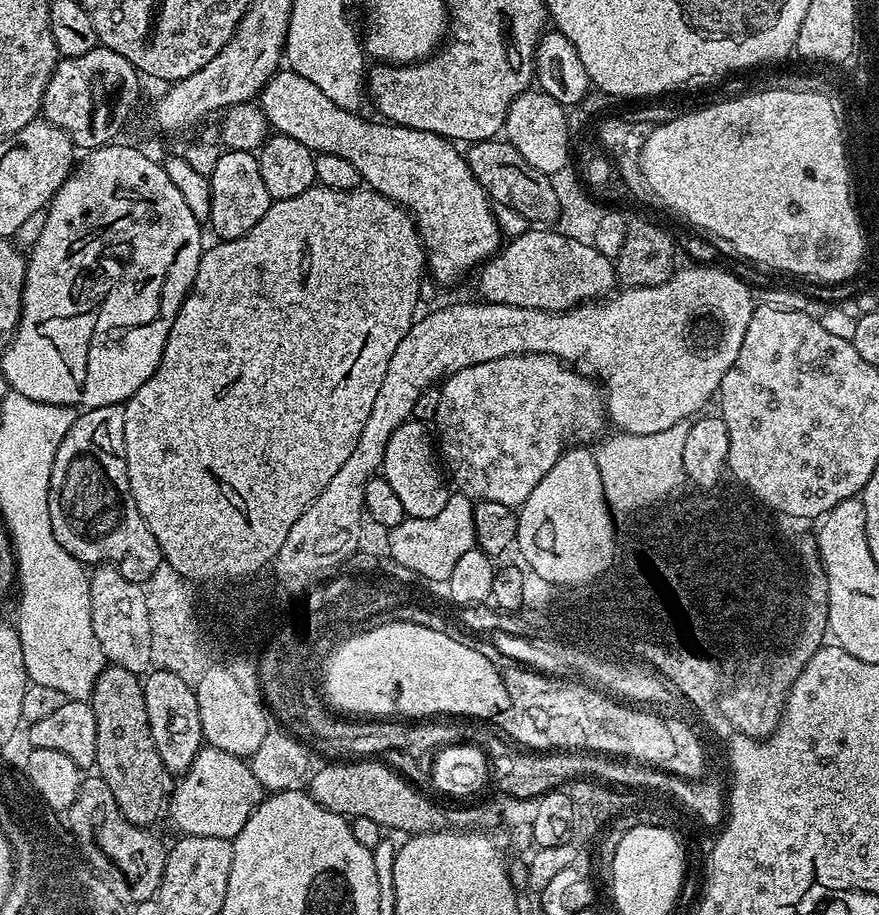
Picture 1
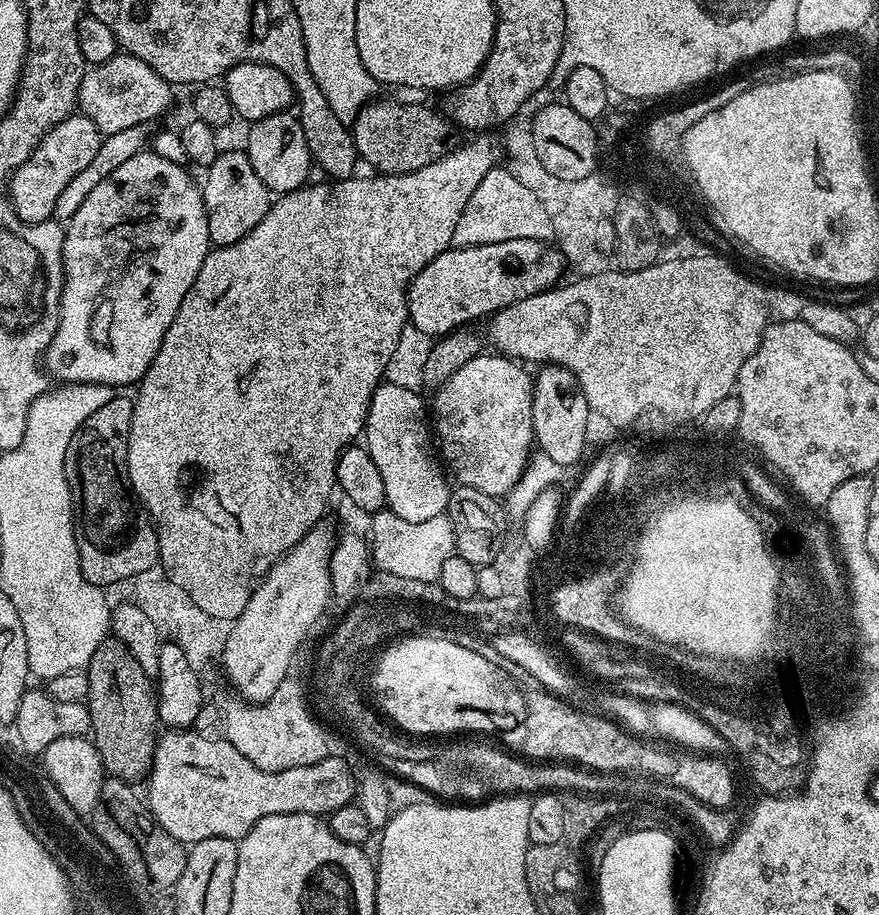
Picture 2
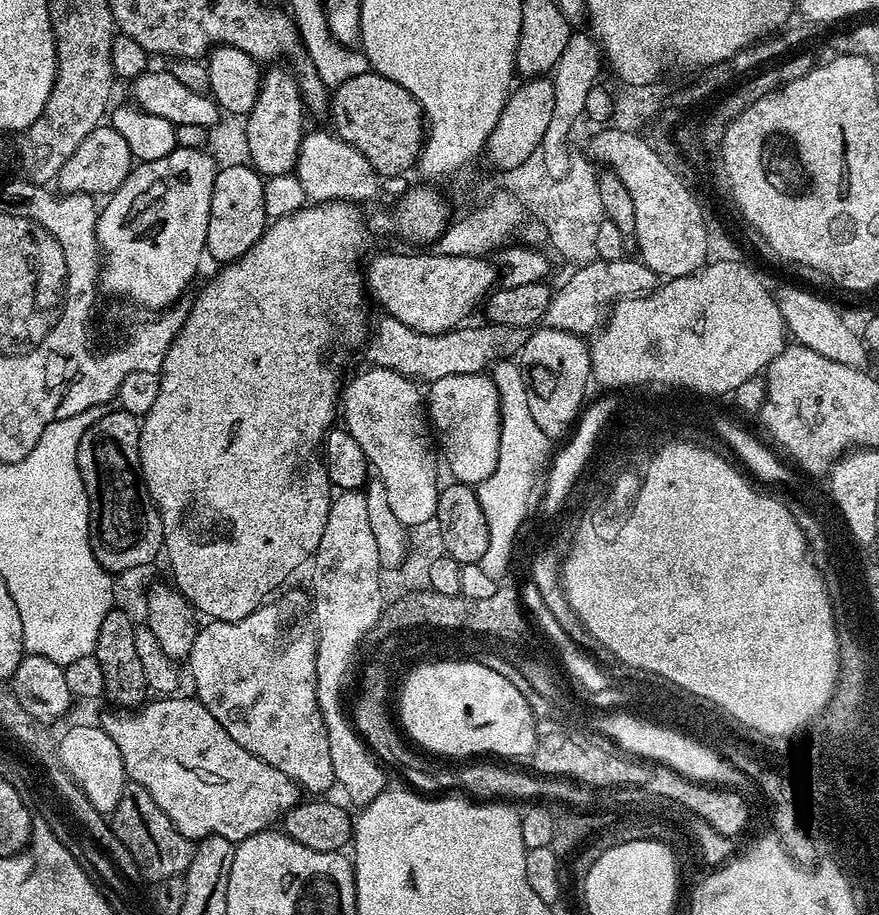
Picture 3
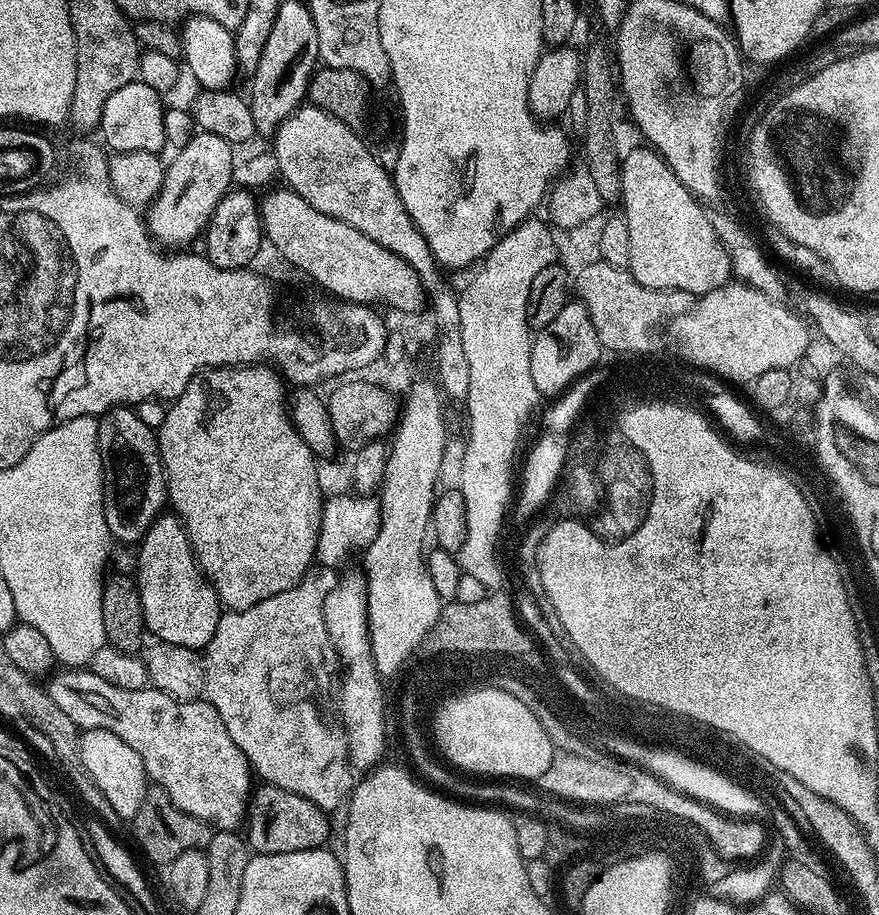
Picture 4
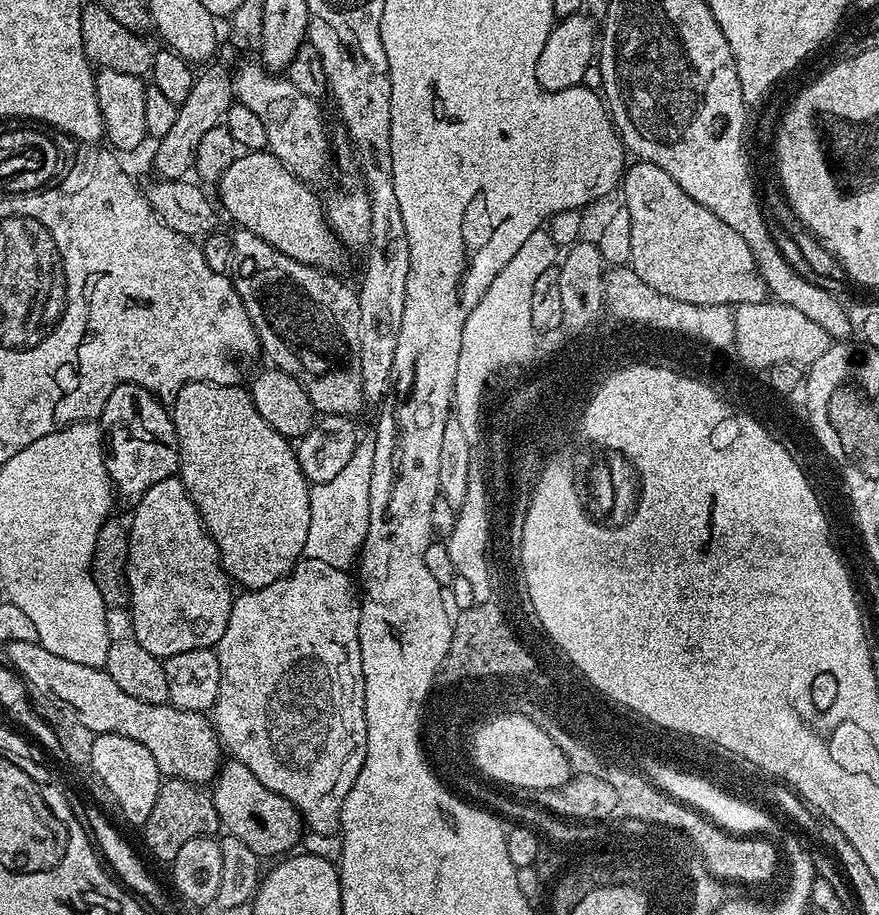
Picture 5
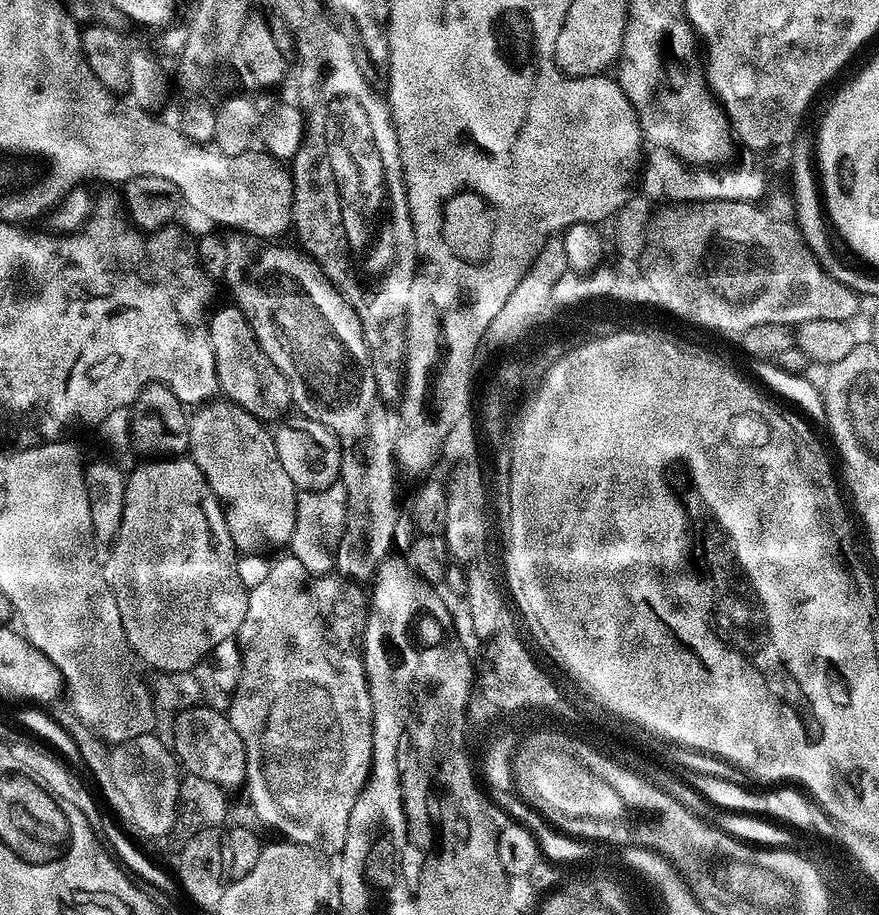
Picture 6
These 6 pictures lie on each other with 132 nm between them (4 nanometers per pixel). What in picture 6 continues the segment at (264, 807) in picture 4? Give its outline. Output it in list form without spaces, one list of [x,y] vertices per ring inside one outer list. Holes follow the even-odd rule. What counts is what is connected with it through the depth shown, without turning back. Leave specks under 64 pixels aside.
[[[207,706],[188,708],[175,713],[172,724],[170,747],[179,767],[187,775],[206,778],[214,786],[225,790],[244,788],[248,779],[248,762],[244,759],[244,747],[238,738],[238,730],[228,720],[227,715]]]

